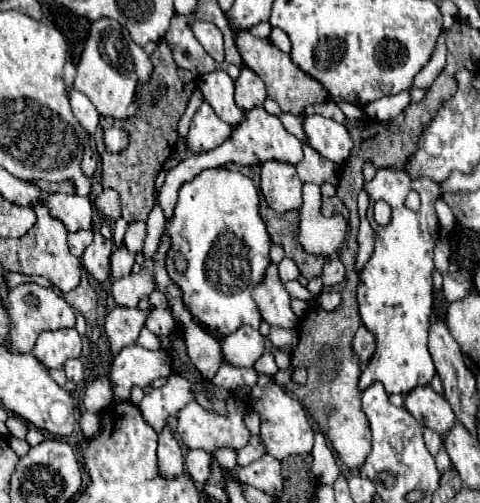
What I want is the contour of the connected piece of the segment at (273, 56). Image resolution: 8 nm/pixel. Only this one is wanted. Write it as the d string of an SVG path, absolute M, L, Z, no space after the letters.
M239 31L237 33L237 45L241 51L243 63L263 79L269 99L273 99L281 107L281 111L301 115L301 111L305 107L327 101L327 91L321 87L321 83L317 83L315 79L309 79L309 75L305 75L301 69L297 69L293 65L291 57L287 53L283 53L281 49L277 49L269 39L255 37L249 31Z

